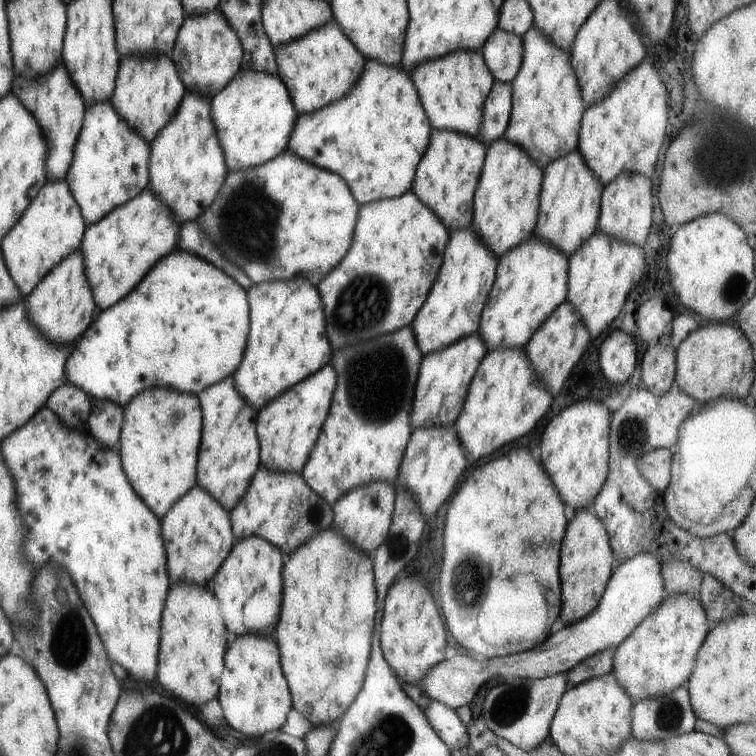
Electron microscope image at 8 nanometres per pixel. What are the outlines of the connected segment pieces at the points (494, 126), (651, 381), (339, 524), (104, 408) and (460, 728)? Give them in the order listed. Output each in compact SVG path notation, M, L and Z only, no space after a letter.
M495 80L486 100L482 124L480 124L480 139L487 146L496 139L502 139L512 110L512 84Z
M658 341L648 346L641 362L641 387L662 396L674 384L676 374L676 350Z
M372 482L346 492L333 506L334 520L331 527L336 528L360 552L372 557L386 542L394 514L395 489L395 486L388 482Z
M92 398L92 414L88 418L88 426L92 434L106 446L114 448L118 444L122 424L124 424L124 410L122 406L110 400Z
M432 699L430 706L423 710L430 726L440 737L440 740L450 750L464 750L468 748L468 728L460 720L458 712L446 704Z

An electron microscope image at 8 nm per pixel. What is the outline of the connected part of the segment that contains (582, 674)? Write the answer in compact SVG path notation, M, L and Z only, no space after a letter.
M606 648L602 652L596 652L592 656L588 656L586 660L582 660L580 664L576 664L569 673L568 686L578 686L590 678L598 678L598 676L604 676L612 671L614 666L614 652L615 648Z

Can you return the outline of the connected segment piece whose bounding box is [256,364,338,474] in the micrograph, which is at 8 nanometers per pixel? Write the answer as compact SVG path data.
M326 364L322 370L294 384L270 404L259 410L256 432L260 443L260 462L272 472L302 474L308 456L320 436L324 420L328 418L338 379L334 368Z

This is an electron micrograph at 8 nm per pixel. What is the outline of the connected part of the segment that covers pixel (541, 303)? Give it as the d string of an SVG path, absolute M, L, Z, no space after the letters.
M533 234L499 258L496 280L486 299L477 330L488 350L512 346L525 348L550 314L566 302L568 262L568 254Z

